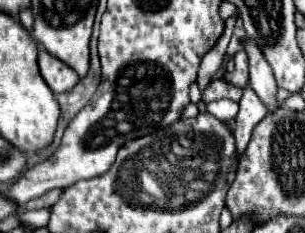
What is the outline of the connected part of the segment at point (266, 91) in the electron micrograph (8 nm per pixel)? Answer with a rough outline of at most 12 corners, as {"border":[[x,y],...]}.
{"border":[[249,37],[249,85],[269,107],[275,103],[277,83],[261,49]]}

